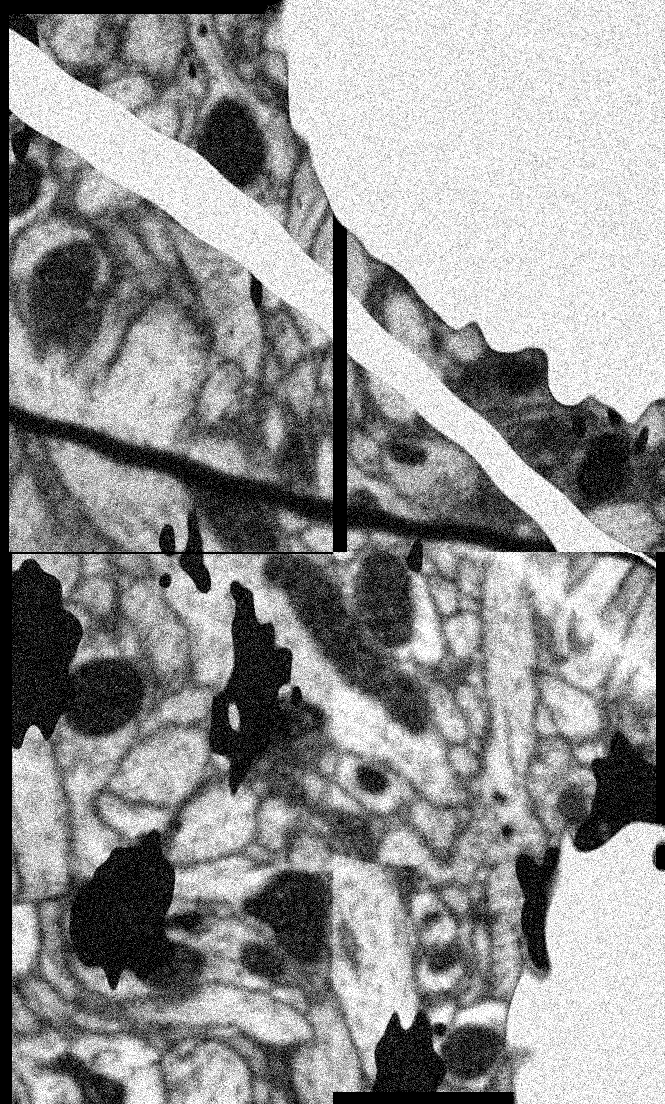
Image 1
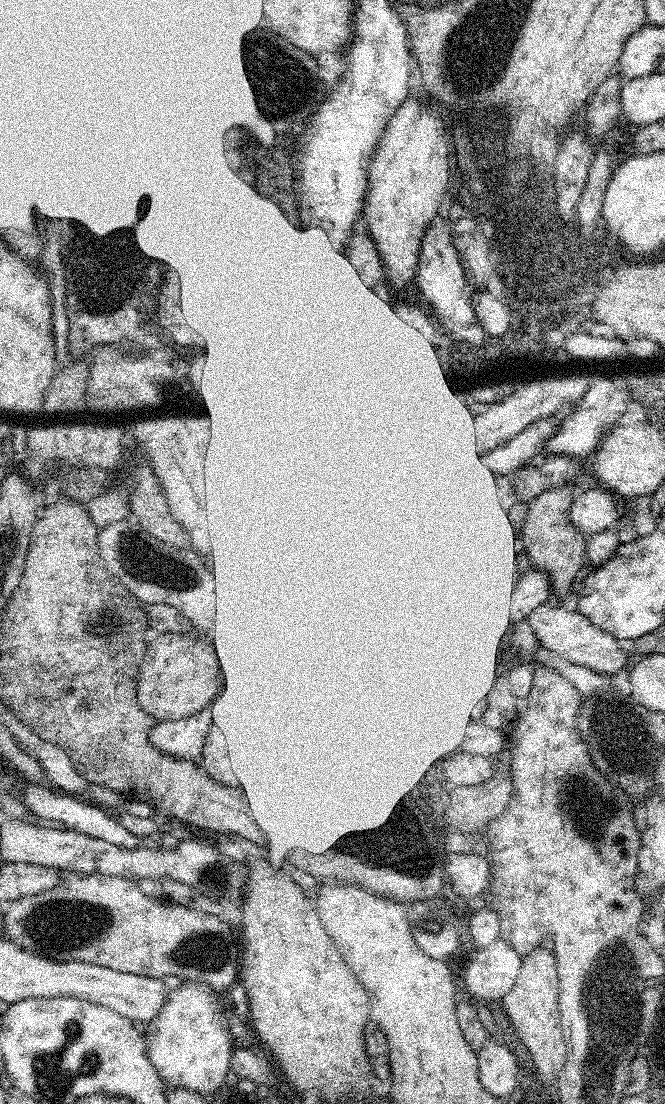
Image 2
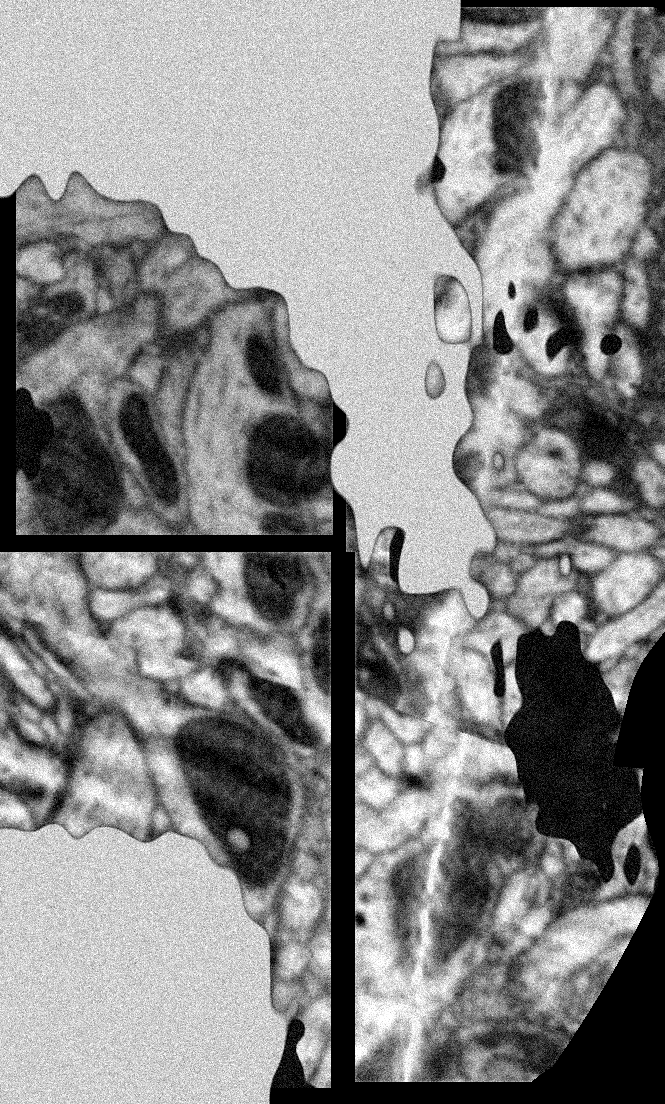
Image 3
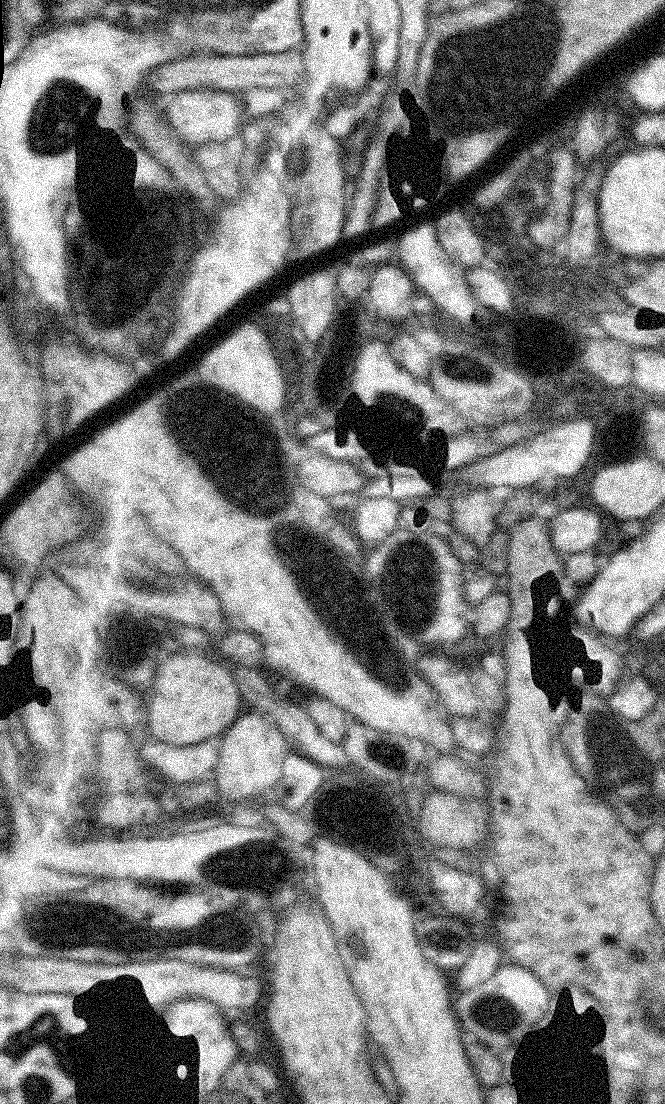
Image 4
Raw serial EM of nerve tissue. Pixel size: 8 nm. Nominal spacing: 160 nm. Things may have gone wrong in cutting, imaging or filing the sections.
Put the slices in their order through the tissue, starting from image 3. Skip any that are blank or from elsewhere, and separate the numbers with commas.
3, 2, 4, 1

